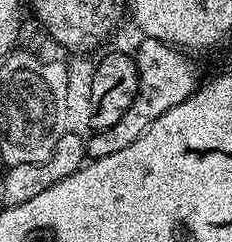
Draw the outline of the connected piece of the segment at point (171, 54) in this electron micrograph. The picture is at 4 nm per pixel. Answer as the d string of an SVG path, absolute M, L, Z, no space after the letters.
M142 37L141 43L135 49L135 57L141 71L141 83L137 89L135 100L127 112L123 112L116 124L111 124L111 128L90 133L87 138L87 154L90 159L102 158L111 152L120 152L122 148L127 148L127 144L135 144L143 132L163 112L171 112L175 104L183 104L199 85L197 79L197 66L192 62L190 55L184 50L178 50L175 46L168 46L165 42L160 42L154 38Z

